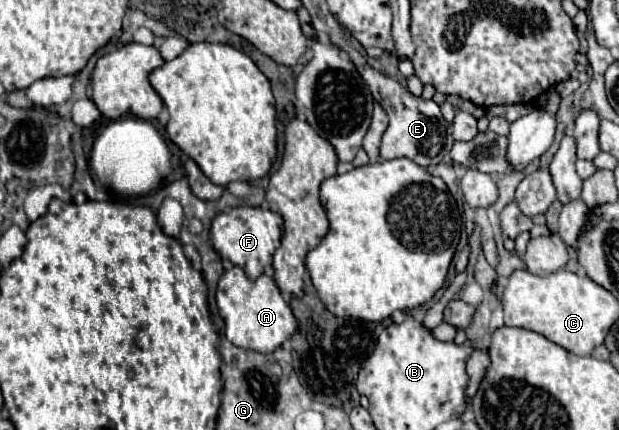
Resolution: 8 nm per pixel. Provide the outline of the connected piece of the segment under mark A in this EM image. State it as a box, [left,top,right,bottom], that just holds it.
[215,266,299,352]

